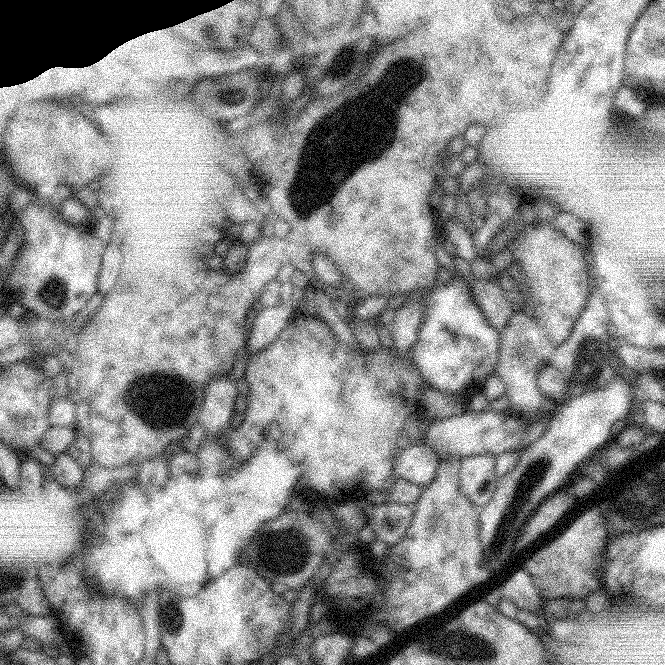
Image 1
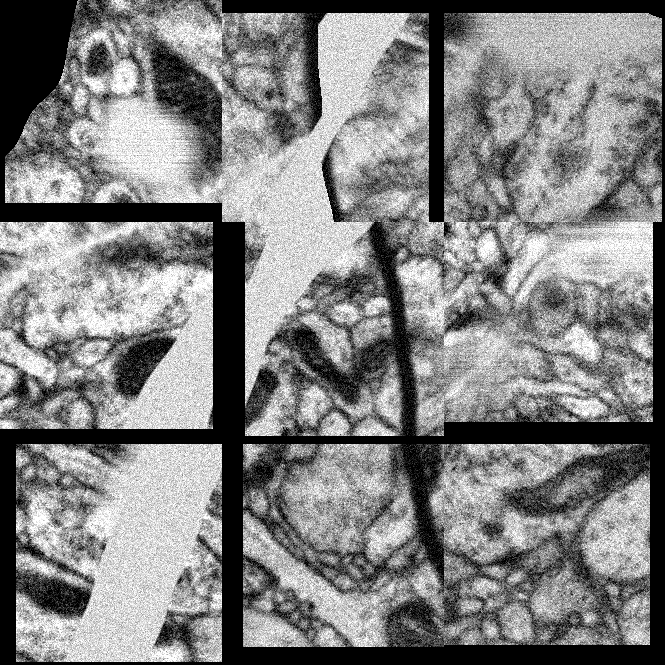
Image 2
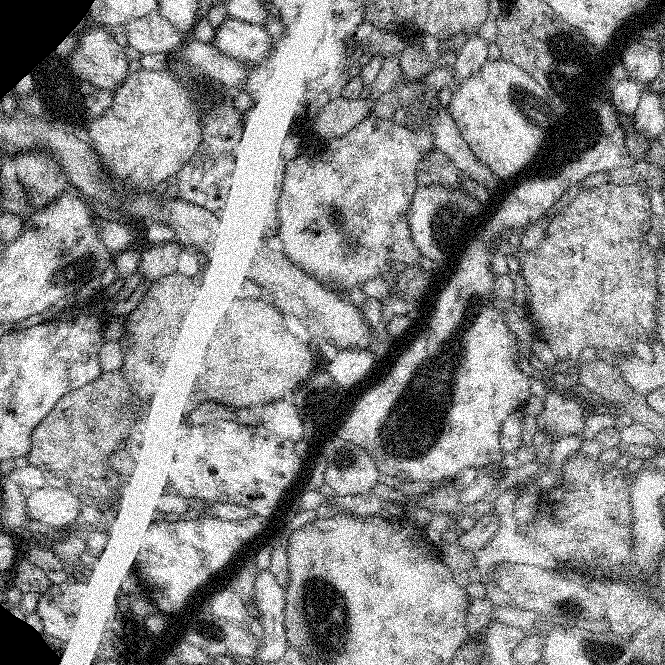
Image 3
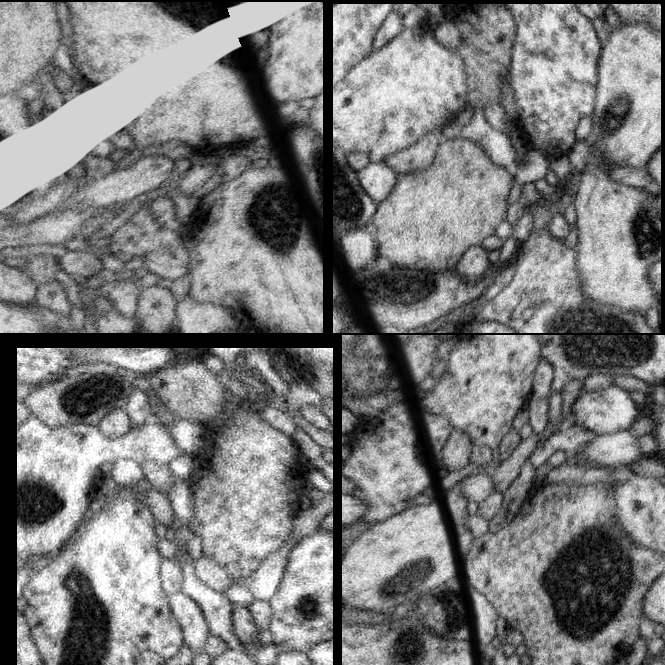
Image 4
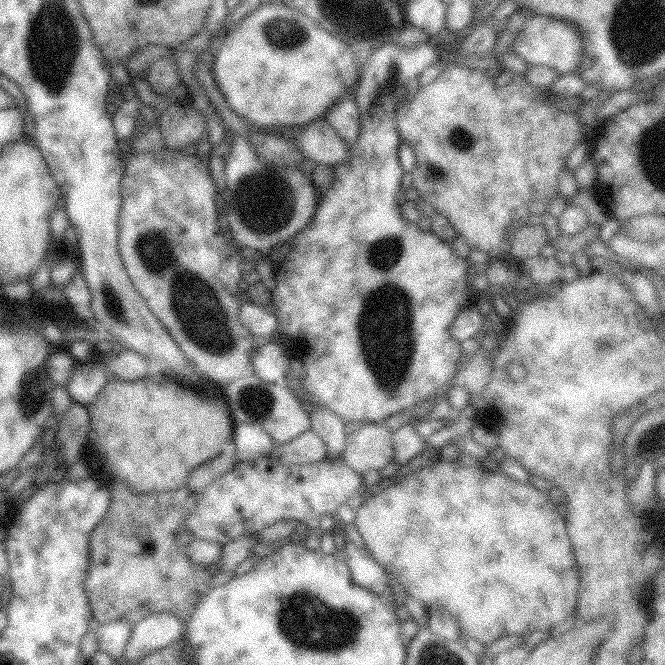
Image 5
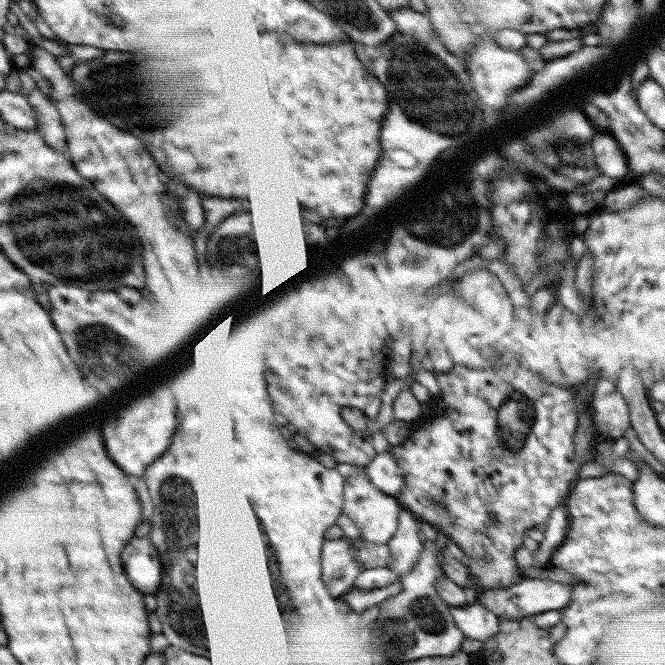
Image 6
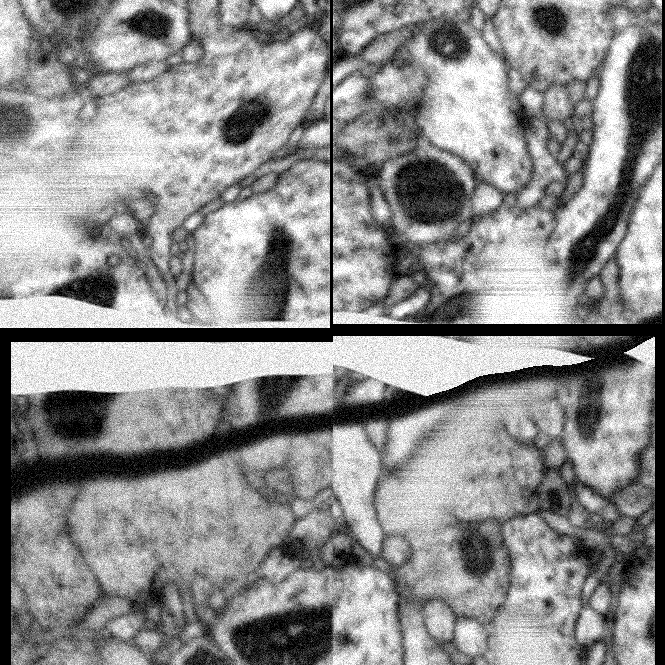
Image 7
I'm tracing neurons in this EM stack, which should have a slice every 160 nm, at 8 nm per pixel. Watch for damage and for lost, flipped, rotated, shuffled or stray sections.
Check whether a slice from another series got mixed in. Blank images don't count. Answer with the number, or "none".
6

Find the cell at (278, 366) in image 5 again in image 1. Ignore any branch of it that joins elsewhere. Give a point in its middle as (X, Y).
(418, 465)

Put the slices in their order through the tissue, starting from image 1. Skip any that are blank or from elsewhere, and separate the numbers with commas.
1, 7, 5, 3, 4, 2

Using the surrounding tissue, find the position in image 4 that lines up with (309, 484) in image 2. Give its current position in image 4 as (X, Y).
(453, 180)

